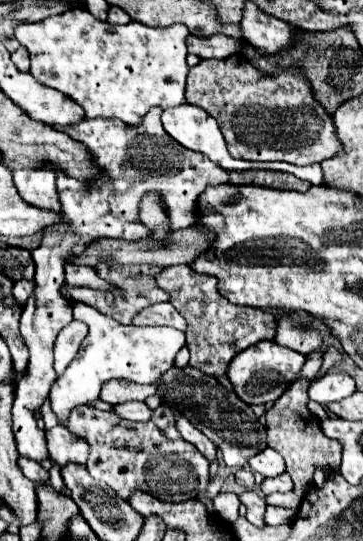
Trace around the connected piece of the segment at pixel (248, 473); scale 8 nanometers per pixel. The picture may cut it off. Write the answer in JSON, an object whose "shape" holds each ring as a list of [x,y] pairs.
{"shape":[[[241,467],[237,473],[235,473],[235,479],[239,485],[243,485],[245,489],[251,489],[255,485],[253,481],[253,471],[249,467]]]}

